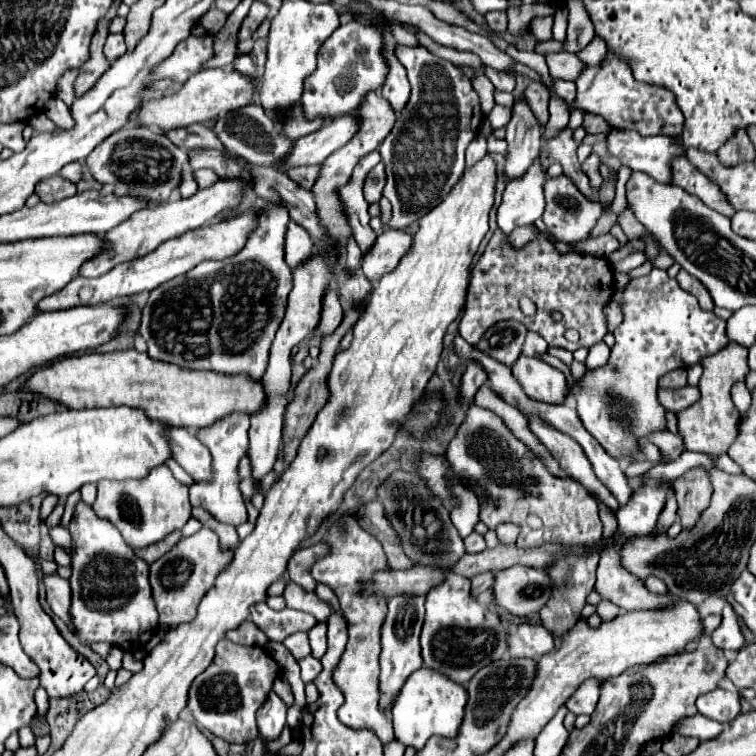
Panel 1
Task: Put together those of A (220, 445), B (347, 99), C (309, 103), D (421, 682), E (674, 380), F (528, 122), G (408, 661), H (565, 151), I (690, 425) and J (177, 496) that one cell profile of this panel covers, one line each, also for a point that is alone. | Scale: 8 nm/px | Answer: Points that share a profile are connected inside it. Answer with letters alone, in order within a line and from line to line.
A
B C
D
E
F
G
H
I
J

